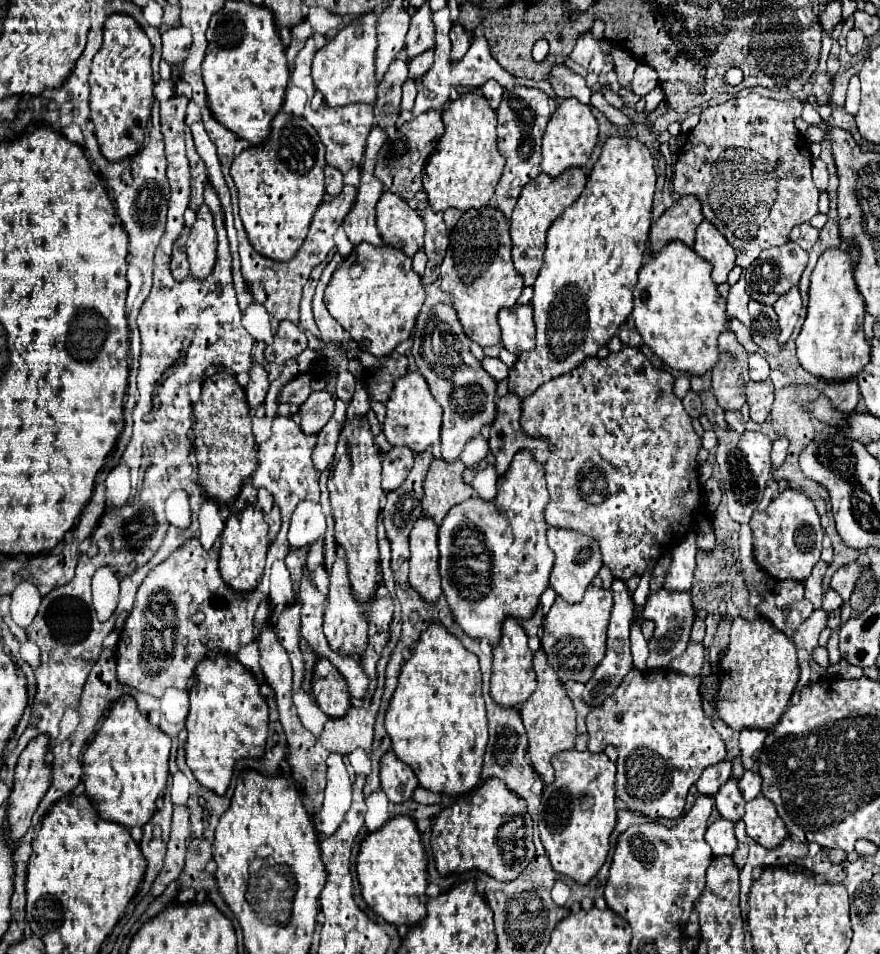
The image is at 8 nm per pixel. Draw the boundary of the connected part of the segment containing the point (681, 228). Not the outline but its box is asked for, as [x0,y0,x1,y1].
[650,196,704,254]

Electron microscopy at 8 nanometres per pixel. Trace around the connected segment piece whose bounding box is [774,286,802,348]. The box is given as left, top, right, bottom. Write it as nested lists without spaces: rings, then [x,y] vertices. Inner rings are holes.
[[[794,286],[788,294],[780,296],[778,302],[774,304],[774,312],[778,316],[778,328],[780,328],[780,346],[784,348],[786,340],[790,338],[792,330],[794,330],[794,324],[798,322],[798,314],[800,314],[800,308],[802,308],[802,300],[800,300],[800,292],[798,292],[798,286]]]

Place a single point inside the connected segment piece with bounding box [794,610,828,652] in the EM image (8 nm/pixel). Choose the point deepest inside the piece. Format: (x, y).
(809, 631)

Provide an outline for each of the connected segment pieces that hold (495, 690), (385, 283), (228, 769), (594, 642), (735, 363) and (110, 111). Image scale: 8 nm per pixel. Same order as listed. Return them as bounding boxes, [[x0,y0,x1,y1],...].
[[490,618,536,710],[324,242,424,358],[186,654,268,794],[542,586,612,682],[712,330,748,410],[90,14,152,162]]

